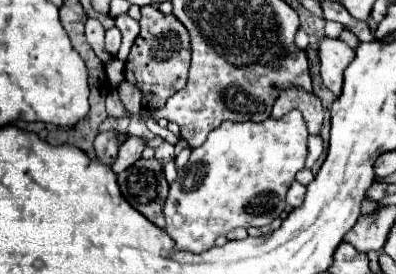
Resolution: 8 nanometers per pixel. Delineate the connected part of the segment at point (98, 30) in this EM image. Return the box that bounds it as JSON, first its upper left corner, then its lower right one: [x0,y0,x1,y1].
[86,17,112,63]

